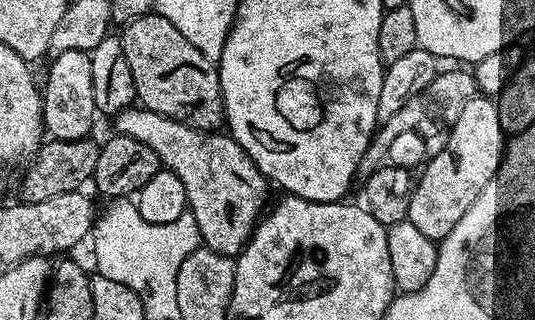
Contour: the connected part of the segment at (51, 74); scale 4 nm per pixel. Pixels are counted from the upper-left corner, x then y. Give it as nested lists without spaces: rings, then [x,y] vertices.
[[[68,49],[68,53],[60,53],[49,60],[50,68],[46,71],[46,87],[41,88],[42,92],[42,125],[45,134],[50,139],[60,141],[76,141],[77,139],[87,138],[91,134],[90,130],[94,127],[94,94],[92,93],[92,61],[90,52]]]

